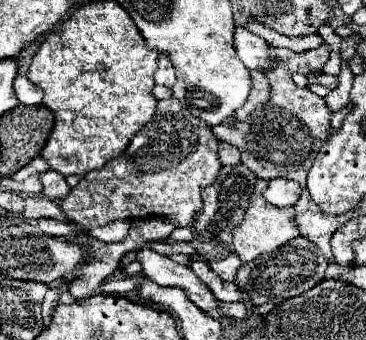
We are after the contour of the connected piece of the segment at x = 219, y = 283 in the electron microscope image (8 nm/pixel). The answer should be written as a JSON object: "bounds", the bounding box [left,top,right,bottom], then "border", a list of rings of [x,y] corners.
{"bounds":[191,260,241,302],"border":[[[195,260],[191,270],[209,286],[209,290],[215,294],[217,300],[221,302],[241,302],[241,292],[239,288],[233,284],[233,282],[225,282],[221,280],[211,268],[207,262],[201,262],[201,260]]]}

